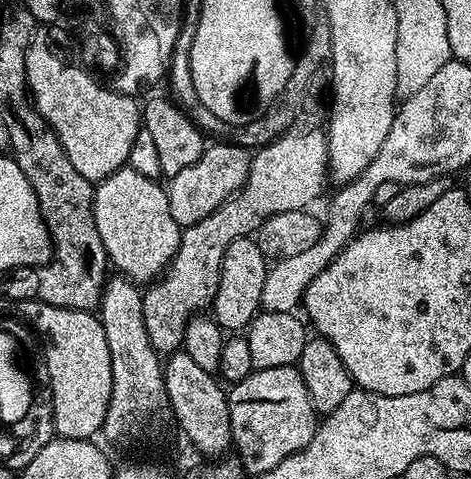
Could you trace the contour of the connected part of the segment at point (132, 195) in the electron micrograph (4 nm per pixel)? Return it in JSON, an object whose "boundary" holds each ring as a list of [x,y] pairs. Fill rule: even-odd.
{"boundary":[[[124,166],[94,185],[93,214],[97,234],[105,242],[108,261],[139,286],[147,286],[163,275],[163,269],[179,249],[180,226],[169,214],[166,187],[158,179]]]}

